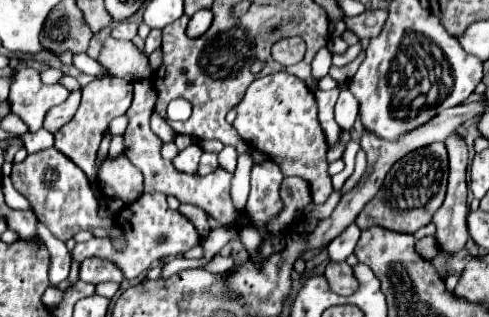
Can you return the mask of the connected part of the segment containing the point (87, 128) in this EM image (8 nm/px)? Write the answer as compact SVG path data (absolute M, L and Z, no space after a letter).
M109 77L93 79L89 85L83 87L83 99L75 117L55 133L55 147L63 151L63 155L67 155L87 175L91 183L97 173L95 163L97 163L97 151L103 139L103 131L107 129L111 119L123 115L129 109L131 99L133 99L133 83L123 79L109 79Z

